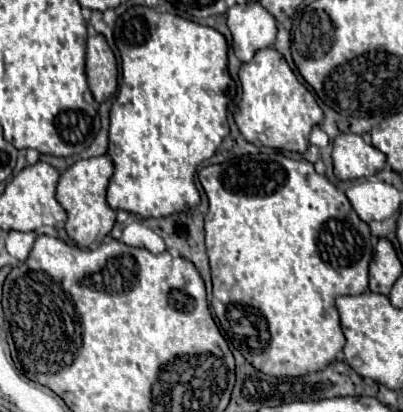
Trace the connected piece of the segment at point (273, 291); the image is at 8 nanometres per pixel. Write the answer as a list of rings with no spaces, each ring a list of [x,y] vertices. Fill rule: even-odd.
[[[259,152],[259,154],[243,156],[231,162],[205,166],[199,170],[199,180],[209,198],[209,212],[205,216],[205,245],[209,262],[211,262],[211,276],[213,276],[213,310],[227,338],[233,342],[233,346],[243,354],[243,358],[249,364],[253,364],[257,370],[269,376],[303,376],[307,372],[317,372],[329,366],[345,346],[345,336],[339,326],[335,298],[343,294],[357,296],[367,290],[367,266],[373,256],[369,226],[353,212],[353,206],[349,204],[347,196],[341,190],[337,190],[325,176],[317,174],[313,164],[307,160],[303,160],[301,164],[277,152]]]

